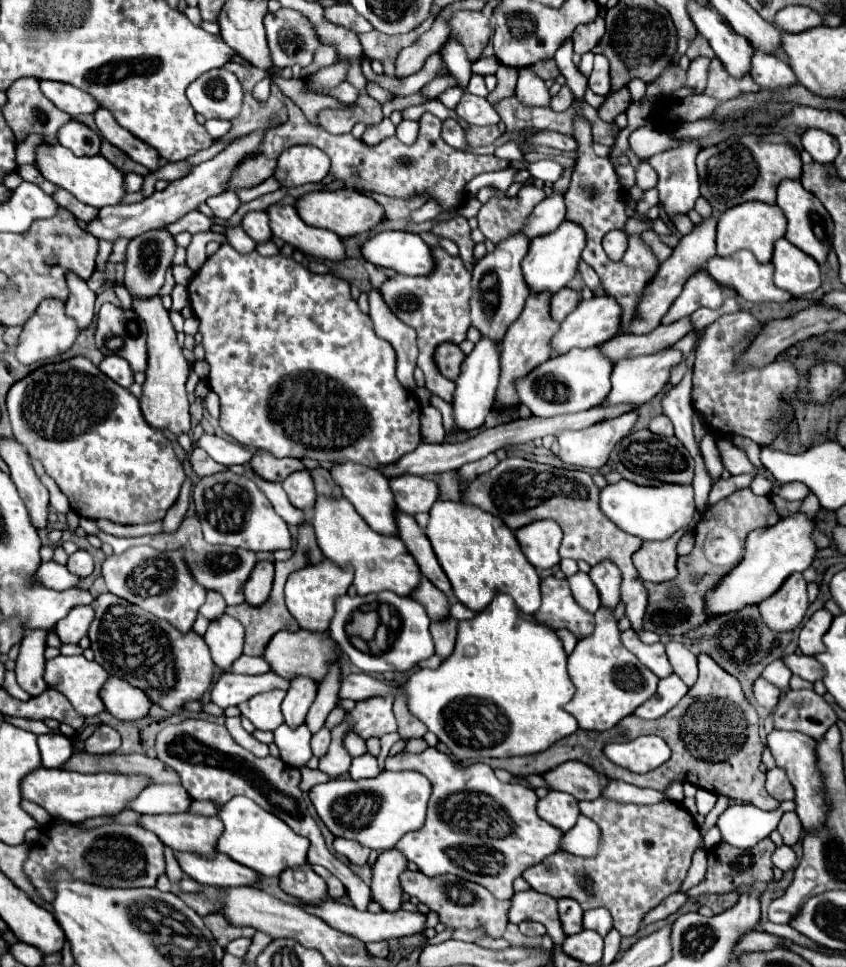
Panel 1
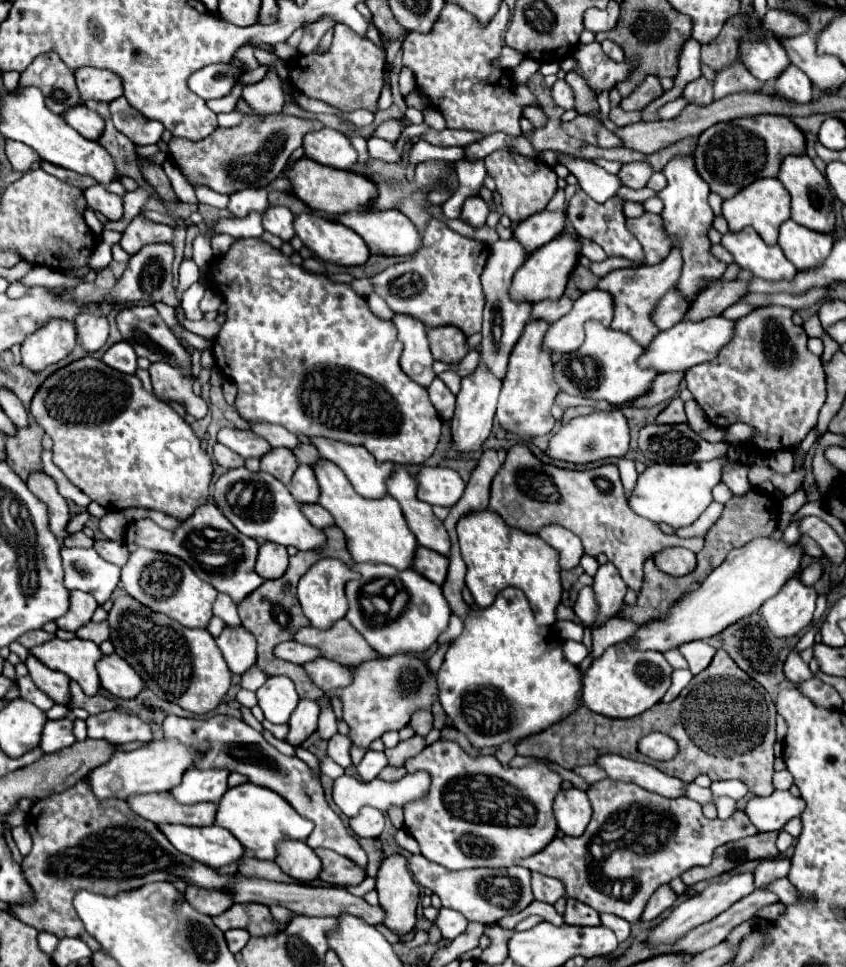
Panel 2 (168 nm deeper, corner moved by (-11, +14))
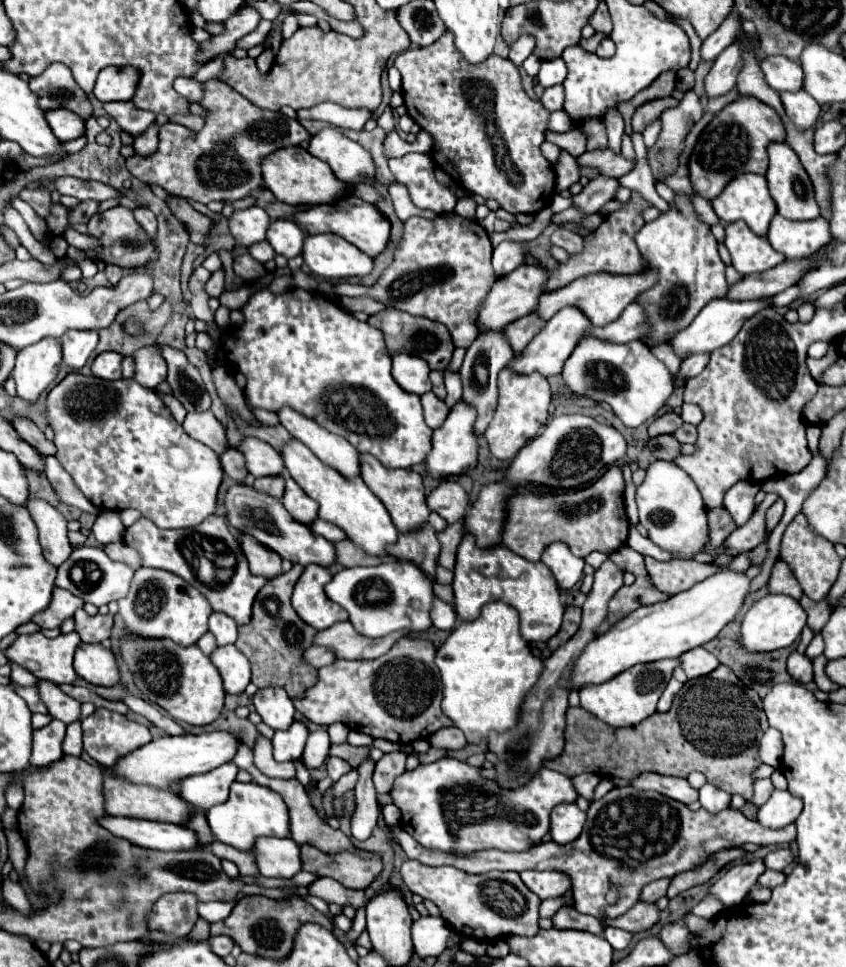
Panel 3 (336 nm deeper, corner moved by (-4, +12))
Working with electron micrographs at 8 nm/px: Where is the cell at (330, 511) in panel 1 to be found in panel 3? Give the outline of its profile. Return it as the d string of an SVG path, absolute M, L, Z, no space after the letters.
M290 438L280 450L282 450L280 454L284 458L284 464L288 466L290 476L312 500L320 504L318 518L346 530L350 540L356 546L362 546L362 550L366 550L368 554L372 556L386 554L386 544L394 544L394 540L398 538L398 530L392 524L390 514L384 508L384 504L370 492L370 488L362 482L360 476L344 478L338 470L320 462L316 454L312 454L312 450L302 446L302 442L298 442L296 438Z

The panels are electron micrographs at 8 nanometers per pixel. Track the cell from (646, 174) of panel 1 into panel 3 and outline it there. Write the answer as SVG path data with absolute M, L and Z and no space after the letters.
M598 176L598 178L590 180L590 184L578 196L572 198L572 206L576 206L584 214L594 214L606 202L612 200L612 196L618 190L618 186L620 186L618 180L606 178L606 176Z

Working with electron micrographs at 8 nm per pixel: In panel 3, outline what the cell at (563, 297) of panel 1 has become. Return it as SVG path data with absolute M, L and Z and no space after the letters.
M530 314L530 316L522 316L516 322L512 322L510 326L506 326L506 330L502 334L514 352L522 352L542 326L544 326L544 320L538 320L536 314Z

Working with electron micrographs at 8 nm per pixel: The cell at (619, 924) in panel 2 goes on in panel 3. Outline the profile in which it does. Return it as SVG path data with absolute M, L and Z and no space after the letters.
M604 928L604 938L612 944L614 950L624 950L630 944L632 934L626 930L618 930L618 928Z

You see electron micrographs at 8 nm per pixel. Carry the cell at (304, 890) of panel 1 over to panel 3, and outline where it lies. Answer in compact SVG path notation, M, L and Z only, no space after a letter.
M256 838L252 850L262 876L292 878L302 870L300 848L292 838Z

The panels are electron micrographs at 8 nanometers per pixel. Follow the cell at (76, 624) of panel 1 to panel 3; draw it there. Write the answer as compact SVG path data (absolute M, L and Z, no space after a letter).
M54 588L52 592L52 602L46 610L42 610L42 614L34 614L34 622L40 628L58 628L66 618L70 618L78 608L82 608L84 602L82 598L62 590L62 588Z

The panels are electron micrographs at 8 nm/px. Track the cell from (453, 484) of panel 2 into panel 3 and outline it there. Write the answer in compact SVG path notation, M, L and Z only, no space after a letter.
M442 482L428 498L428 508L438 512L448 524L462 520L470 508L470 498L456 482Z

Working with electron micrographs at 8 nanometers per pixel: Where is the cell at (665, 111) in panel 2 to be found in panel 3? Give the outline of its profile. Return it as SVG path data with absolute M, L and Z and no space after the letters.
M656 120L656 122L652 122L646 130L644 130L644 144L648 146L648 148L652 148L654 146L654 142L656 142L656 138L658 138L658 132L660 132L660 120Z

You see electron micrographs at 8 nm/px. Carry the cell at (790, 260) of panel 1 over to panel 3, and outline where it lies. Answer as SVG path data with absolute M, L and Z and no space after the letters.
M776 214L770 222L768 240L788 260L806 258L830 242L830 224L824 218L794 222Z

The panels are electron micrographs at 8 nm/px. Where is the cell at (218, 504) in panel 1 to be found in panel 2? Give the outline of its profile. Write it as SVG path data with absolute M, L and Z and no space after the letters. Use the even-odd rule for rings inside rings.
M245 466L227 470L215 482L215 504L223 512L223 516L245 536L255 538L259 542L275 542L281 546L297 546L299 550L313 550L325 544L325 534L321 528L333 524L333 516L321 508L321 504L299 504L287 490L283 482L267 472L251 472ZM301 508L301 510L299 510ZM305 516L307 518L305 518ZM317 526L317 528L313 528Z

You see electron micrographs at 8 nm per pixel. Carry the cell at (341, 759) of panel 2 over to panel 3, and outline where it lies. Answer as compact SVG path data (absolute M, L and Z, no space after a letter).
M328 758L328 762L326 762L326 768L328 768L328 776L336 782L340 776L344 776L344 774L348 774L352 768L350 768L350 764L348 762L344 762L342 758Z

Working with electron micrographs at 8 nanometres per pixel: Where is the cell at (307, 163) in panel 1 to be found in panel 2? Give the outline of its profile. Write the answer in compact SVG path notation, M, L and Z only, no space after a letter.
M323 128L319 132L309 132L307 136L303 136L303 150L305 158L341 170L349 170L357 162L357 152L347 136L331 128Z

